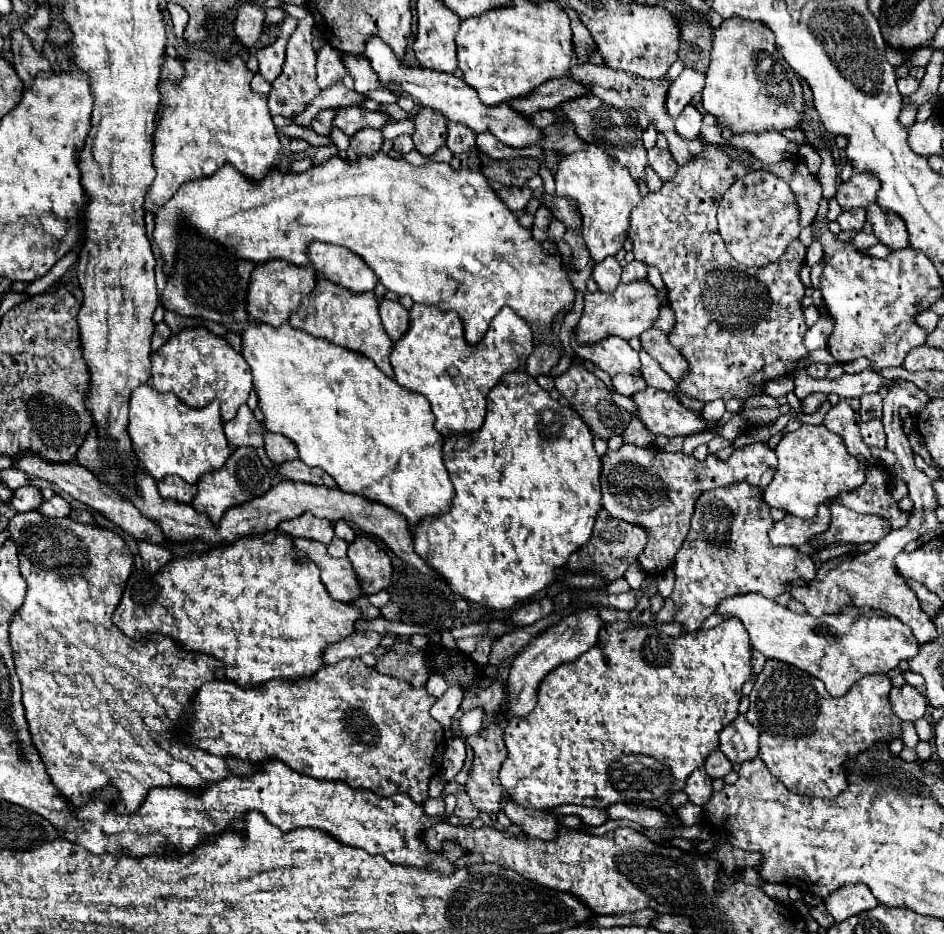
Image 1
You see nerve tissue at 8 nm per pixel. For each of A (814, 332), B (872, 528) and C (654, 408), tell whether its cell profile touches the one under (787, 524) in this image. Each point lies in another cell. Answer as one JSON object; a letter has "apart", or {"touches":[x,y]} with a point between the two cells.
{"A":"apart","B":{"touches":[828,524]},"C":"apart"}

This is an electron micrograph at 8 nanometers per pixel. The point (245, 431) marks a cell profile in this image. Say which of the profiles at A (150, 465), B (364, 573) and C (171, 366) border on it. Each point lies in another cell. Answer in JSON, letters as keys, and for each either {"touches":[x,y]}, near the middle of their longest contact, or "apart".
{"A":{"touches":[226,436]},"B":"apart","C":{"touches":[235,413]}}

